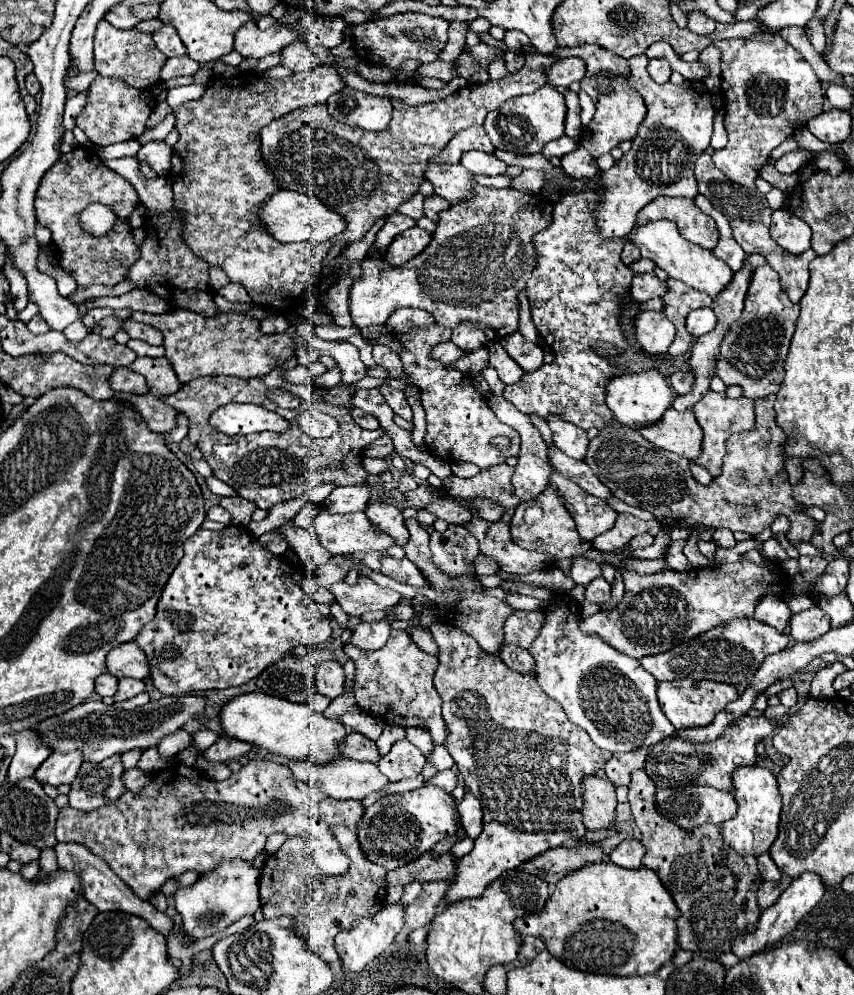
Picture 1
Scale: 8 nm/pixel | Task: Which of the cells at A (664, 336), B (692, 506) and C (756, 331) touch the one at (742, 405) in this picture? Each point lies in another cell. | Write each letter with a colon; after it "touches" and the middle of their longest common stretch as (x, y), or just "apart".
A: apart
B: touches (737, 432)
C: touches (747, 397)

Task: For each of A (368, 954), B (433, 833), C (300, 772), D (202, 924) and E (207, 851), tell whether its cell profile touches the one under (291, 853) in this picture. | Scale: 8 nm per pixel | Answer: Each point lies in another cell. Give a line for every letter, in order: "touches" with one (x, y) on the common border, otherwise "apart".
A: touches (350, 926)
B: touches (365, 855)
C: apart
D: touches (259, 889)
E: touches (340, 847)

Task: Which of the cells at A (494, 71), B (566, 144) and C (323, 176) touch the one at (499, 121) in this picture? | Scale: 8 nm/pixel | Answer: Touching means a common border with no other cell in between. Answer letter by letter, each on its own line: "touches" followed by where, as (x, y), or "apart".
A: apart
B: touches (551, 141)
C: touches (509, 99)

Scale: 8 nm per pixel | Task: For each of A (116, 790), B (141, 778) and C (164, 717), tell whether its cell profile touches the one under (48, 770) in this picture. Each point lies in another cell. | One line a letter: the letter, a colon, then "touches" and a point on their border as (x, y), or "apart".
A: touches (77, 772)
B: apart
C: touches (70, 751)

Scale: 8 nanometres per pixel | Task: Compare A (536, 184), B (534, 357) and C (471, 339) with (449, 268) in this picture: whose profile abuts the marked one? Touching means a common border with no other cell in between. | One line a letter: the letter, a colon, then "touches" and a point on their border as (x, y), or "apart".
A: touches (524, 191)
B: touches (509, 335)
C: touches (473, 326)

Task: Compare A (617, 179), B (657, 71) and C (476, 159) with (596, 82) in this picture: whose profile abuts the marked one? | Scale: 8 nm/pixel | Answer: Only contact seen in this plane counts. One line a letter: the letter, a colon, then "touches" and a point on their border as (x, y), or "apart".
A: touches (639, 94)
B: apart
C: apart

